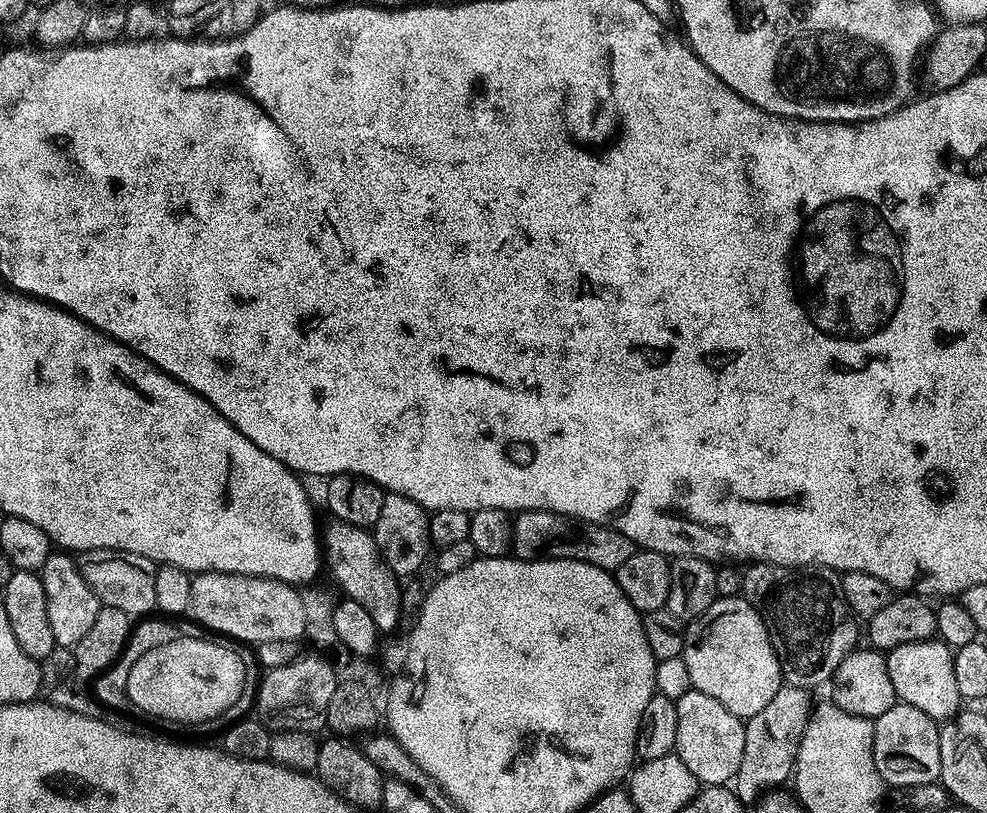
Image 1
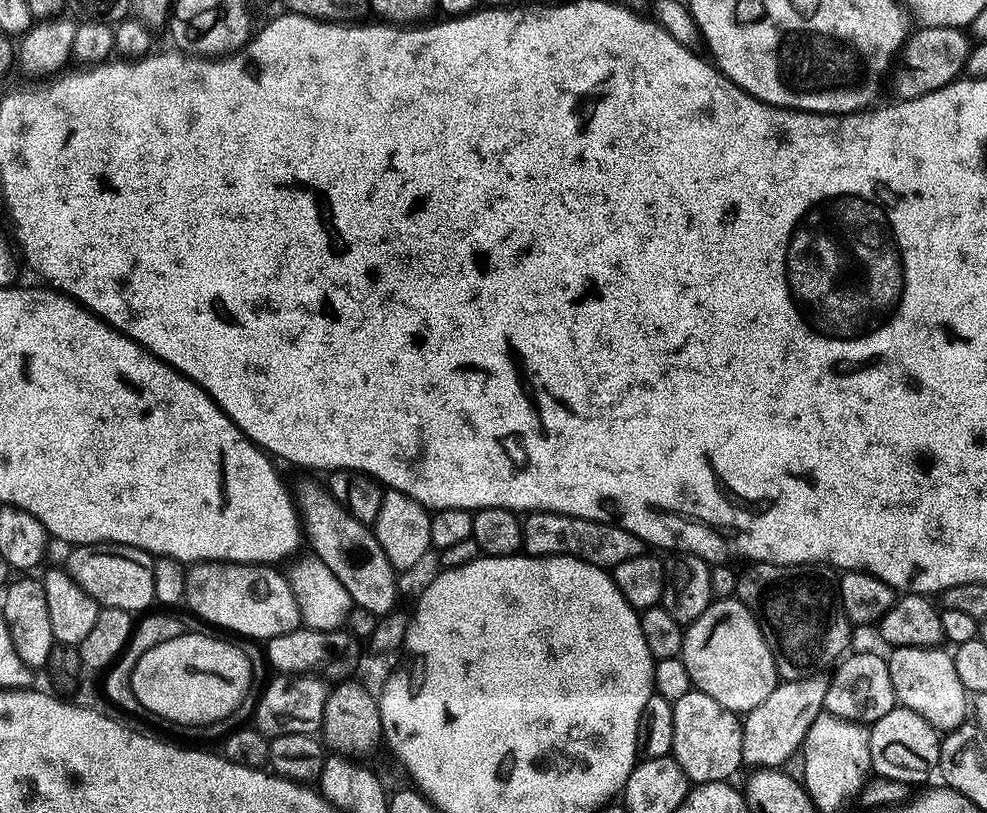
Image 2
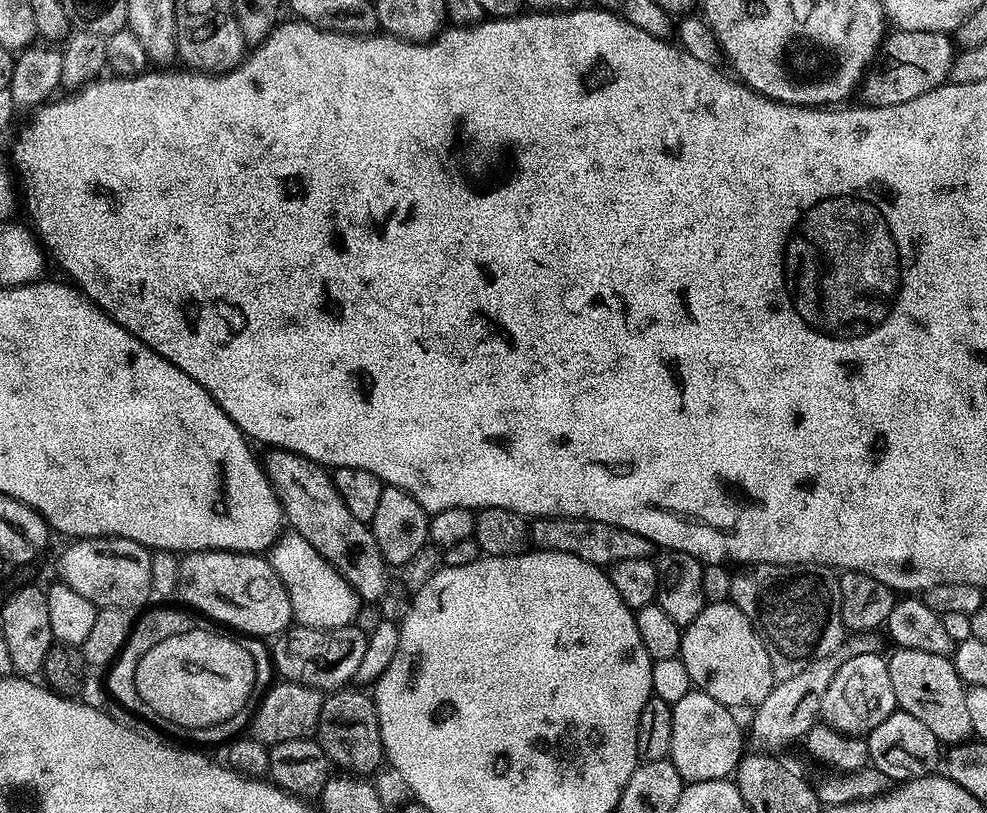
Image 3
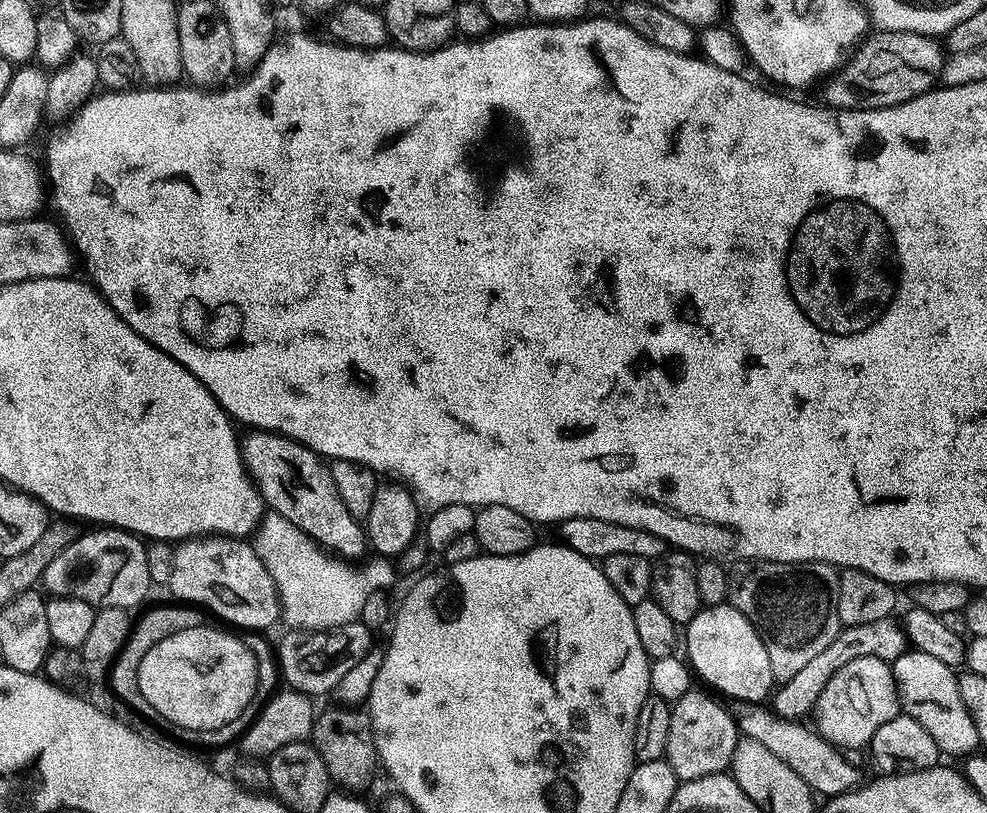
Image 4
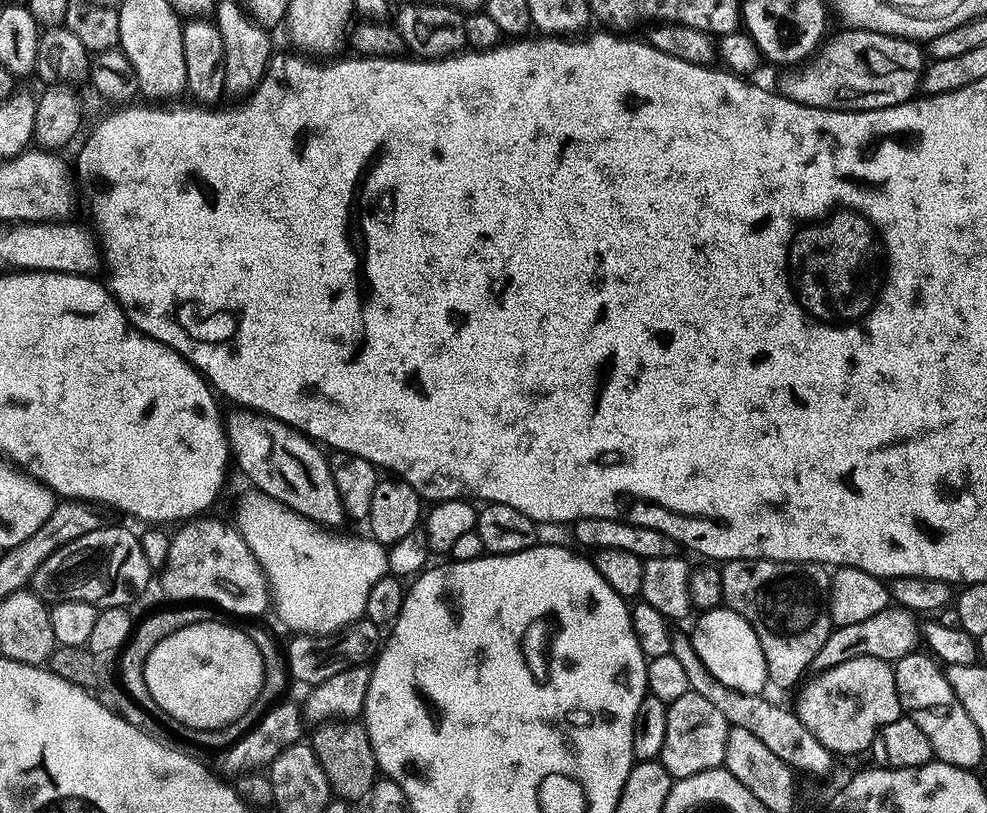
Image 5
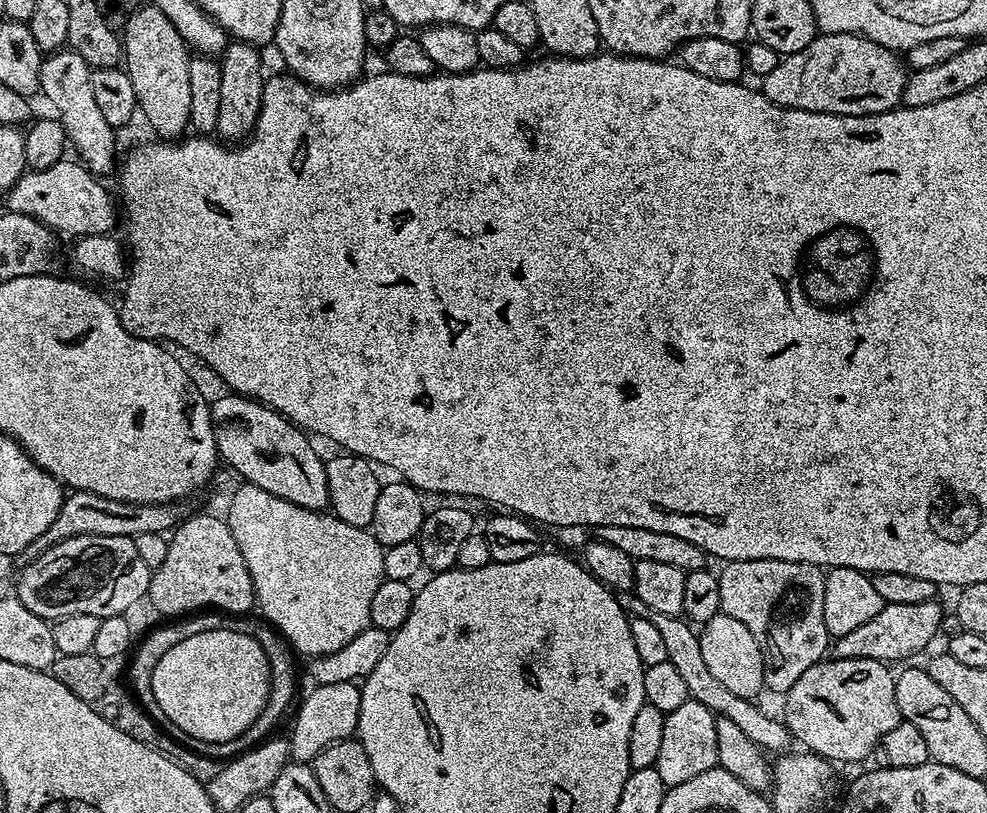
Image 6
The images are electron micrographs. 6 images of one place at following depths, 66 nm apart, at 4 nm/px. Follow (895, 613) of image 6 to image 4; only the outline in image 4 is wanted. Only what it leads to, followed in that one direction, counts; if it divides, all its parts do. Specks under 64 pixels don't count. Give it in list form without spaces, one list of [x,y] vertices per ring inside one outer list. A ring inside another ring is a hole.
[[[896,618],[866,622],[862,626],[841,627],[837,636],[825,648],[818,650],[818,654],[814,654],[814,658],[810,658],[810,662],[806,662],[803,670],[798,670],[798,674],[794,674],[794,678],[783,681],[775,689],[770,700],[771,707],[780,716],[787,717],[788,720],[800,720],[804,718],[807,712],[809,715],[809,712],[813,709],[816,696],[823,690],[824,684],[829,678],[838,670],[842,670],[842,666],[854,662],[854,658],[870,658],[873,656],[891,662],[904,652],[909,651],[909,648],[905,625],[901,621],[899,624]]]

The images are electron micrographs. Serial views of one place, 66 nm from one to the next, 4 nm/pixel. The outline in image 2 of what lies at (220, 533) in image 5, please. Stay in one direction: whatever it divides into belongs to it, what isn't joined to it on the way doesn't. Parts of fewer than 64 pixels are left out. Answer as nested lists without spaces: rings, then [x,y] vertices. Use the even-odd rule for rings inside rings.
[[[205,560],[196,562],[185,571],[186,586],[184,587],[183,603],[196,616],[201,616],[208,624],[217,624],[220,628],[229,628],[240,636],[252,636],[253,641],[267,642],[273,636],[281,636],[301,627],[298,602],[288,585],[288,577],[283,571],[275,572],[275,567],[266,564],[244,564]]]

